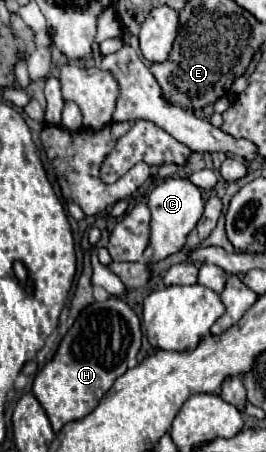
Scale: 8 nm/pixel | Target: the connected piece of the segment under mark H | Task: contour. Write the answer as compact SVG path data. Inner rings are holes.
M108 298L84 308L84 312L64 336L52 362L38 370L32 386L32 392L46 410L56 434L60 428L64 428L64 424L82 420L96 410L102 396L112 388L116 378L120 378L128 366L136 364L140 338L140 320L124 300Z

